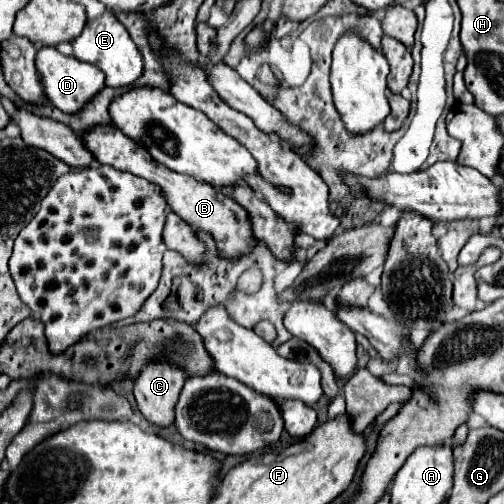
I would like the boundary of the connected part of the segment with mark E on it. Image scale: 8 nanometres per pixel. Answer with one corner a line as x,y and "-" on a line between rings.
106,12
102,18
88,20
82,34
76,40
72,40
72,46
74,56
82,62
96,64
106,74
106,84
112,88
132,86
140,78
140,72
144,72
144,60
140,56
140,50
128,36
128,30
116,20
112,12

